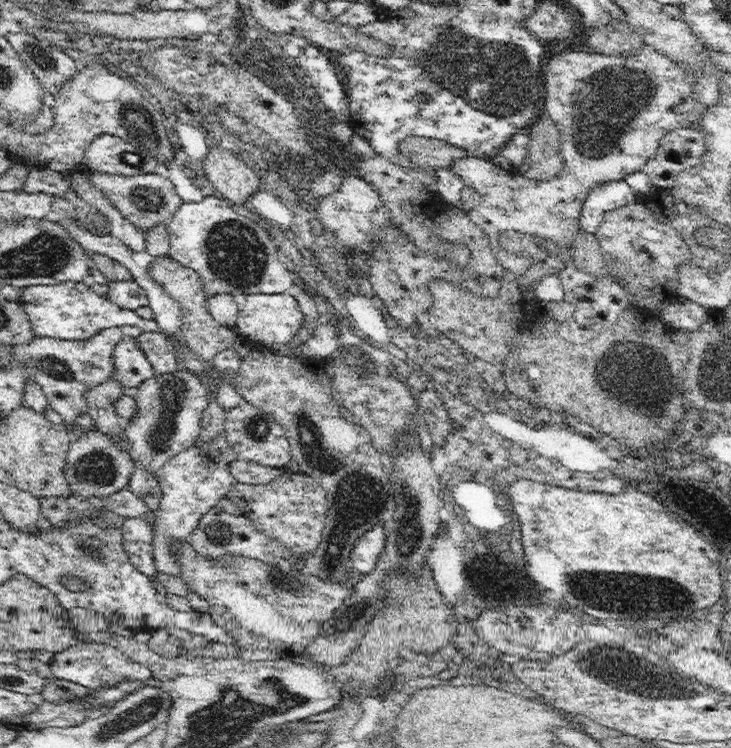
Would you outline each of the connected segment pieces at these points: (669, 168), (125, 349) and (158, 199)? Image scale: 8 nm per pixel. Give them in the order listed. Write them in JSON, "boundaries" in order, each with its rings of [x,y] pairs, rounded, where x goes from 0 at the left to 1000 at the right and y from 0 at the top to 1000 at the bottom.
{"boundaries":[[[[925,172],[904,187],[897,209],[880,225],[900,251],[915,254],[930,229],[953,223],[964,214],[966,194],[959,175]]],[[[183,452],[166,456],[150,475],[150,508],[161,513],[167,529],[186,529],[194,513],[212,500],[200,477],[194,476]]],[[[124,231],[127,242],[138,251],[144,261],[153,267],[156,275],[167,282],[167,286],[196,309],[216,297],[230,297],[238,289],[238,283],[250,271],[249,265],[241,257],[235,243],[219,233],[202,231],[186,235],[170,235],[160,233]]]]}

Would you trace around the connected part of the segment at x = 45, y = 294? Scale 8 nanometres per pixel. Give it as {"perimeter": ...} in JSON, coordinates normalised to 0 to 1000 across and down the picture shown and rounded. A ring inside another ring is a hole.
{"perimeter":[[[88,377],[77,380],[77,382],[44,382],[31,386],[25,404],[38,420],[48,449],[118,456],[142,439],[168,437],[170,434],[189,437],[197,445],[223,447],[216,430],[194,426],[189,424],[186,417],[170,416],[153,409],[145,397],[140,398],[131,394],[119,377]]]}

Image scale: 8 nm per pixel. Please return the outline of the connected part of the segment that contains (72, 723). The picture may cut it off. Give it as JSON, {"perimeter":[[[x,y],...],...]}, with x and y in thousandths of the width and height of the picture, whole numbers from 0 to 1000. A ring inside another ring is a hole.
{"perimeter":[[[167,909],[164,912],[134,917],[122,921],[115,930],[96,933],[93,936],[63,936],[59,932],[48,933],[44,949],[25,955],[25,957],[8,957],[1,963],[4,969],[19,975],[22,979],[55,976],[66,972],[98,973],[115,968],[115,964],[131,957],[160,943],[166,936],[179,932],[181,928],[201,918],[201,909]]]}

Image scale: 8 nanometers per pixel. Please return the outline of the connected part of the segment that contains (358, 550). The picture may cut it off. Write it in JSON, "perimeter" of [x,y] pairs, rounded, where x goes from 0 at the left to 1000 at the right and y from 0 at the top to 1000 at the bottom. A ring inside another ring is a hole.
{"perimeter":[[[517,702],[509,709],[501,710],[492,721],[484,725],[476,746],[479,747],[479,758],[497,769],[506,766],[516,759],[524,734],[524,705]]]}

